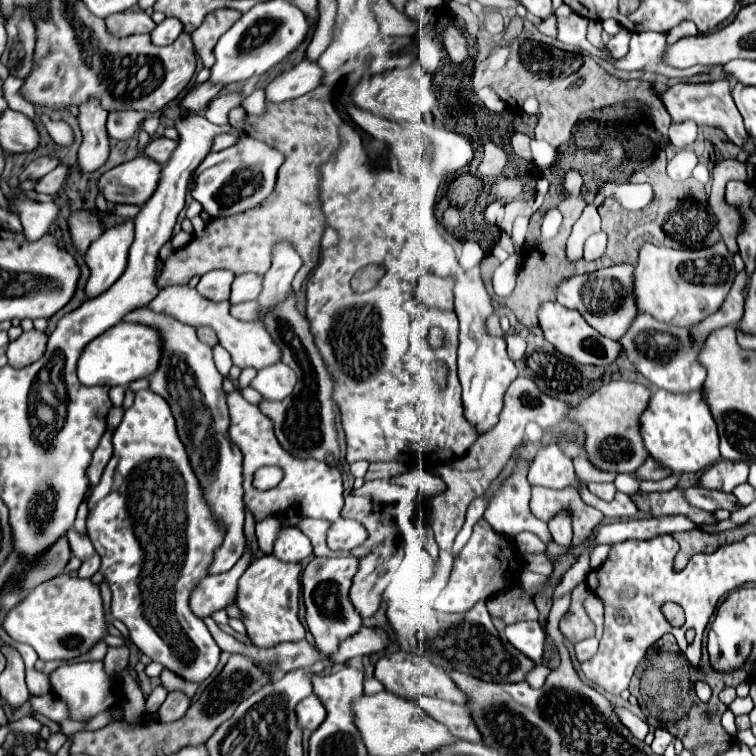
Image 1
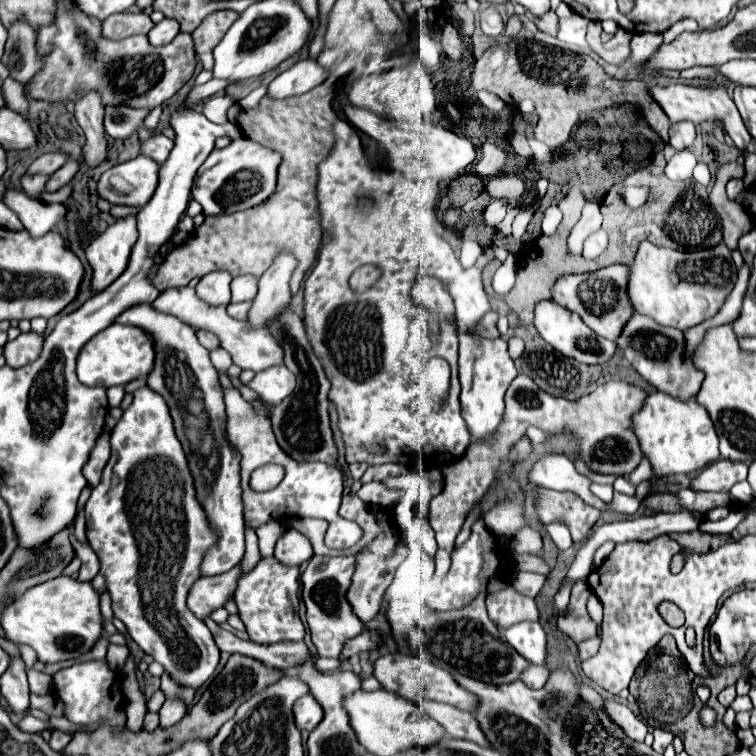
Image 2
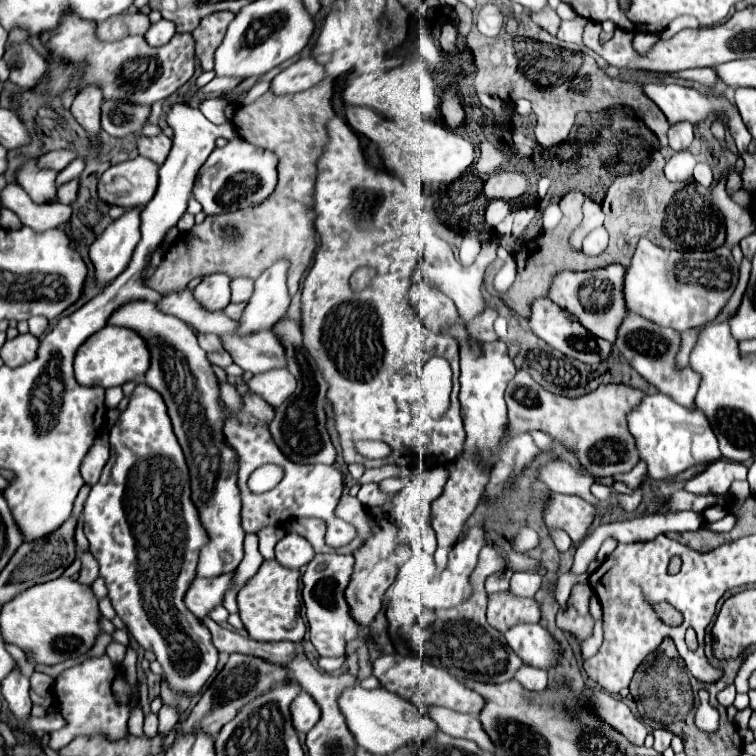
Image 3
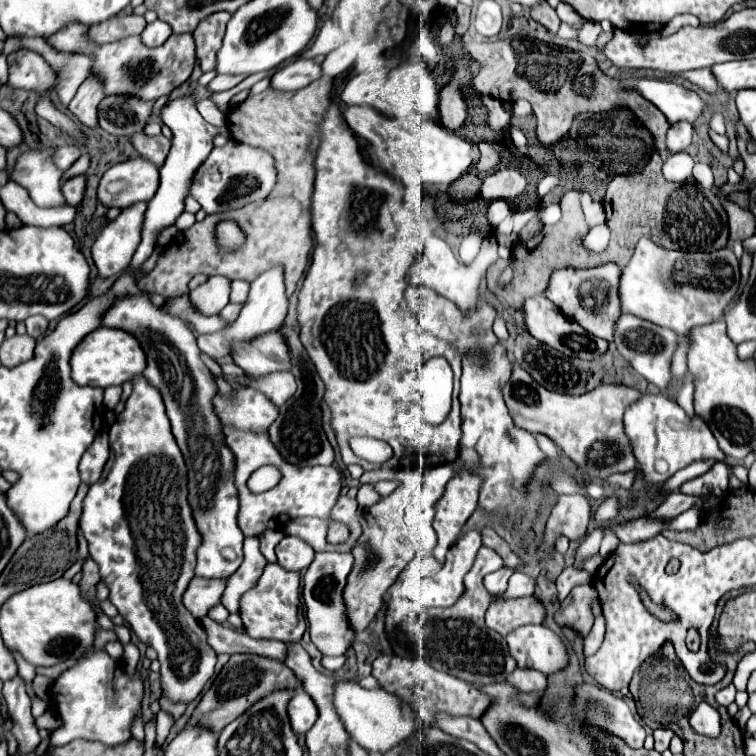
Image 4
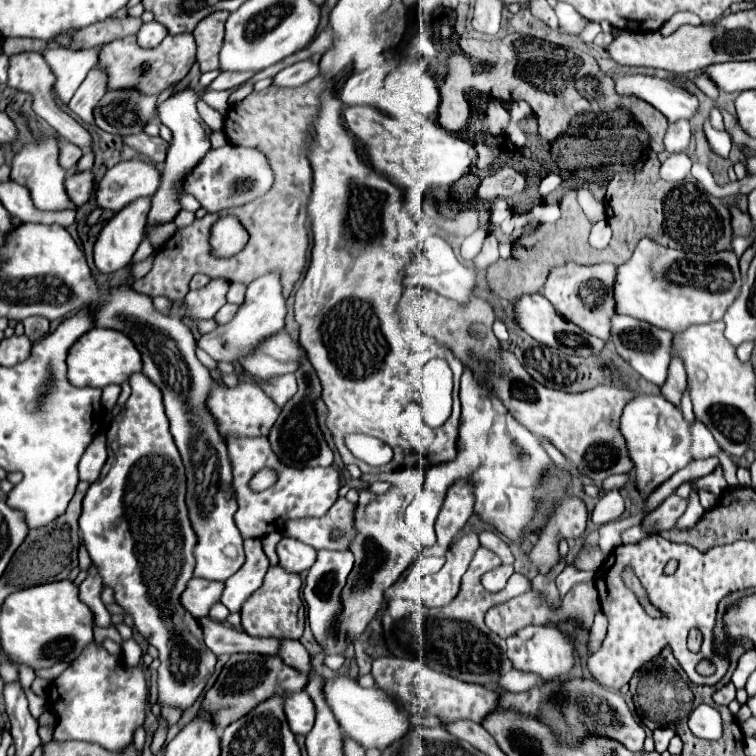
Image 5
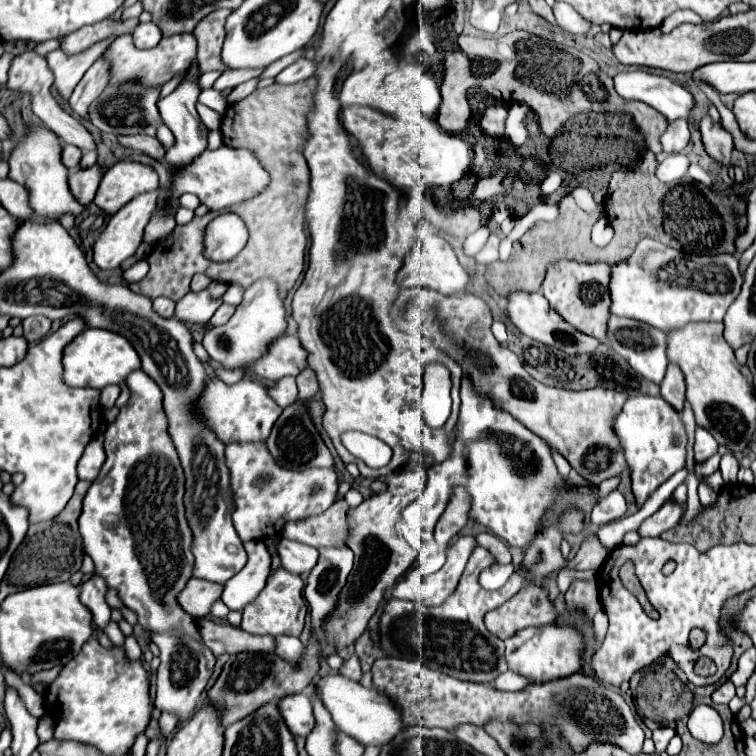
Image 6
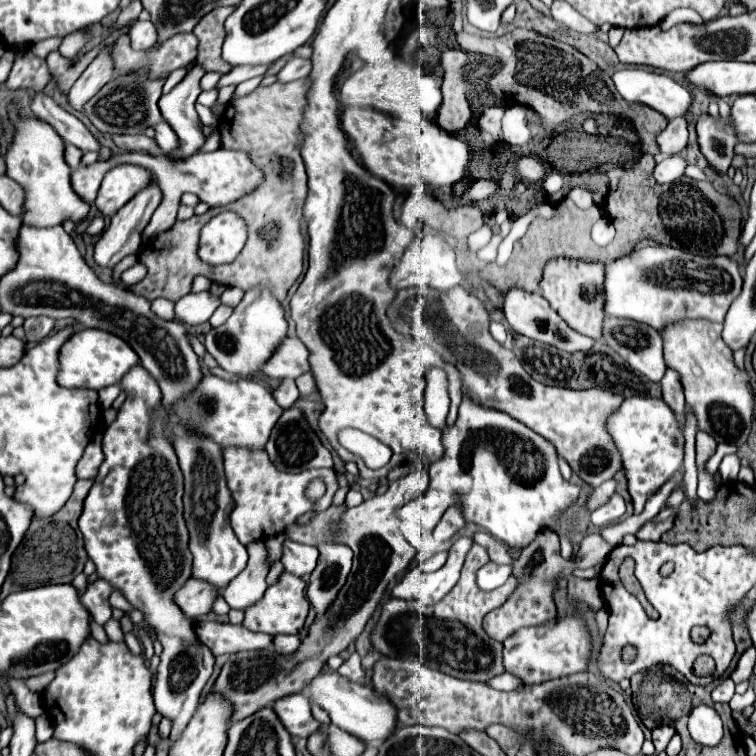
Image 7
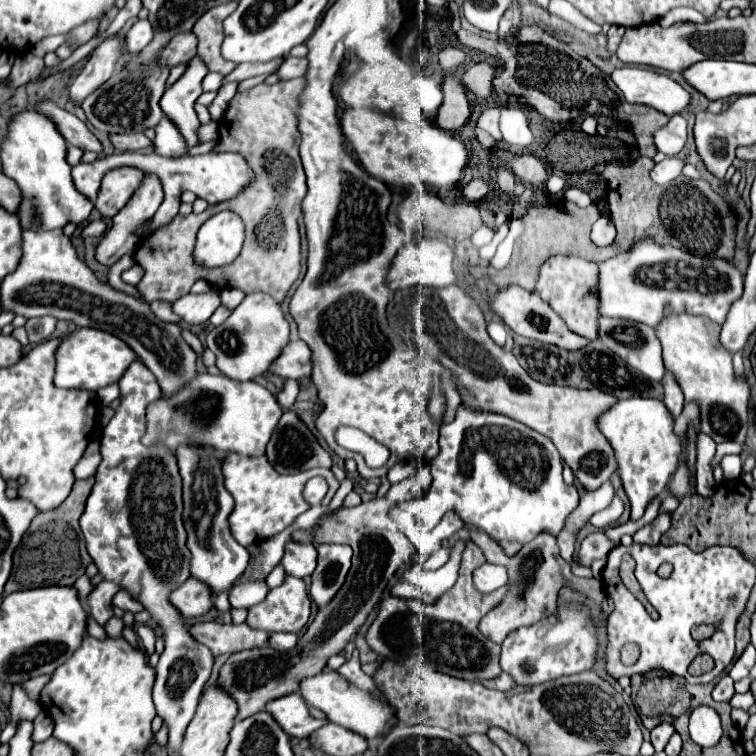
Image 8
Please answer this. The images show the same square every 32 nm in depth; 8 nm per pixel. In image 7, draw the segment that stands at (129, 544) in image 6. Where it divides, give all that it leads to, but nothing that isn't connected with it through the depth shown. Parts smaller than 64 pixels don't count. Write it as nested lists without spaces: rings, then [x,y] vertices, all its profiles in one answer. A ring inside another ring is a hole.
[[[136,364],[120,386],[126,392],[126,400],[104,432],[104,462],[84,502],[80,530],[98,576],[124,592],[146,614],[146,626],[156,632],[156,640],[164,646],[156,670],[154,704],[158,714],[172,722],[170,744],[174,744],[196,712],[200,694],[212,674],[214,656],[206,654],[208,650],[200,646],[192,632],[192,622],[172,604],[172,594],[190,578],[192,554],[182,518],[182,472],[174,448],[162,436],[160,420],[154,424],[152,438],[148,438],[148,412],[160,404],[162,392],[142,364]]]

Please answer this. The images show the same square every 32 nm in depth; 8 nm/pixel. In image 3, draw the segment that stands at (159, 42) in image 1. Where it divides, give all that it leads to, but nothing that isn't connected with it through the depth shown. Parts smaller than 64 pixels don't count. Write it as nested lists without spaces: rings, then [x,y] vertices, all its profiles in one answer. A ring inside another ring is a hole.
[[[158,20],[156,24],[150,24],[150,28],[144,34],[144,40],[150,46],[160,46],[160,44],[168,42],[172,38],[172,34],[176,34],[174,24],[168,22],[168,20]]]

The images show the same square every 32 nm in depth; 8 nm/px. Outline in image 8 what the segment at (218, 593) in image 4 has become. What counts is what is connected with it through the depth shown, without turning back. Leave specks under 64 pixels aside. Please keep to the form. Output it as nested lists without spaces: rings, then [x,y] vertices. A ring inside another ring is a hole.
[[[188,578],[184,584],[180,584],[170,594],[170,602],[184,618],[204,616],[214,604],[212,592],[208,592],[208,588],[204,588],[204,582],[196,578]]]

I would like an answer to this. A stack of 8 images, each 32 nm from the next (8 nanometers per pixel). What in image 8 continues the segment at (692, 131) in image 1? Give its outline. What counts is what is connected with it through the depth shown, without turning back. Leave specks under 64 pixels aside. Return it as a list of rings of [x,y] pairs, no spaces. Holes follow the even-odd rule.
[[[680,114],[672,116],[664,128],[654,132],[654,144],[658,152],[666,156],[676,156],[686,144],[686,120]]]

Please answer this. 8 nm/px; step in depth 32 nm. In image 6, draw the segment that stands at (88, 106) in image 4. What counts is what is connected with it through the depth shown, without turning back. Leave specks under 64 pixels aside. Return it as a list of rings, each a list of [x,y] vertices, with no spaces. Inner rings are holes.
[[[100,56],[90,68],[88,72],[82,76],[82,80],[76,84],[68,104],[72,106],[74,112],[78,112],[80,116],[88,118],[88,102],[96,100],[96,96],[100,96],[102,88],[106,88],[106,84],[110,82],[110,64],[104,56]]]

